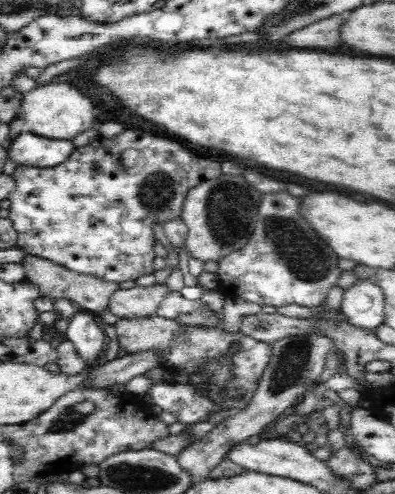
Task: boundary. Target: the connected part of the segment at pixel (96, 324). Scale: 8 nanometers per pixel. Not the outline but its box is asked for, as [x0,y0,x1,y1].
[66,310,106,367]

